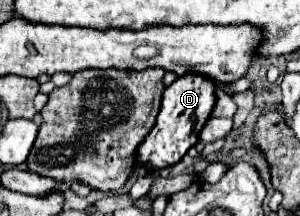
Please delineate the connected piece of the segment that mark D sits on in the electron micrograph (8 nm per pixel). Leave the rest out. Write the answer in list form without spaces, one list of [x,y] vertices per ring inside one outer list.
[[[185,74],[177,78],[163,92],[163,102],[161,102],[161,112],[157,116],[157,124],[153,126],[145,142],[135,152],[135,164],[147,170],[161,170],[161,168],[177,164],[187,154],[187,150],[195,146],[199,130],[211,116],[213,106],[215,106],[215,82],[203,76],[195,76],[195,74]]]

